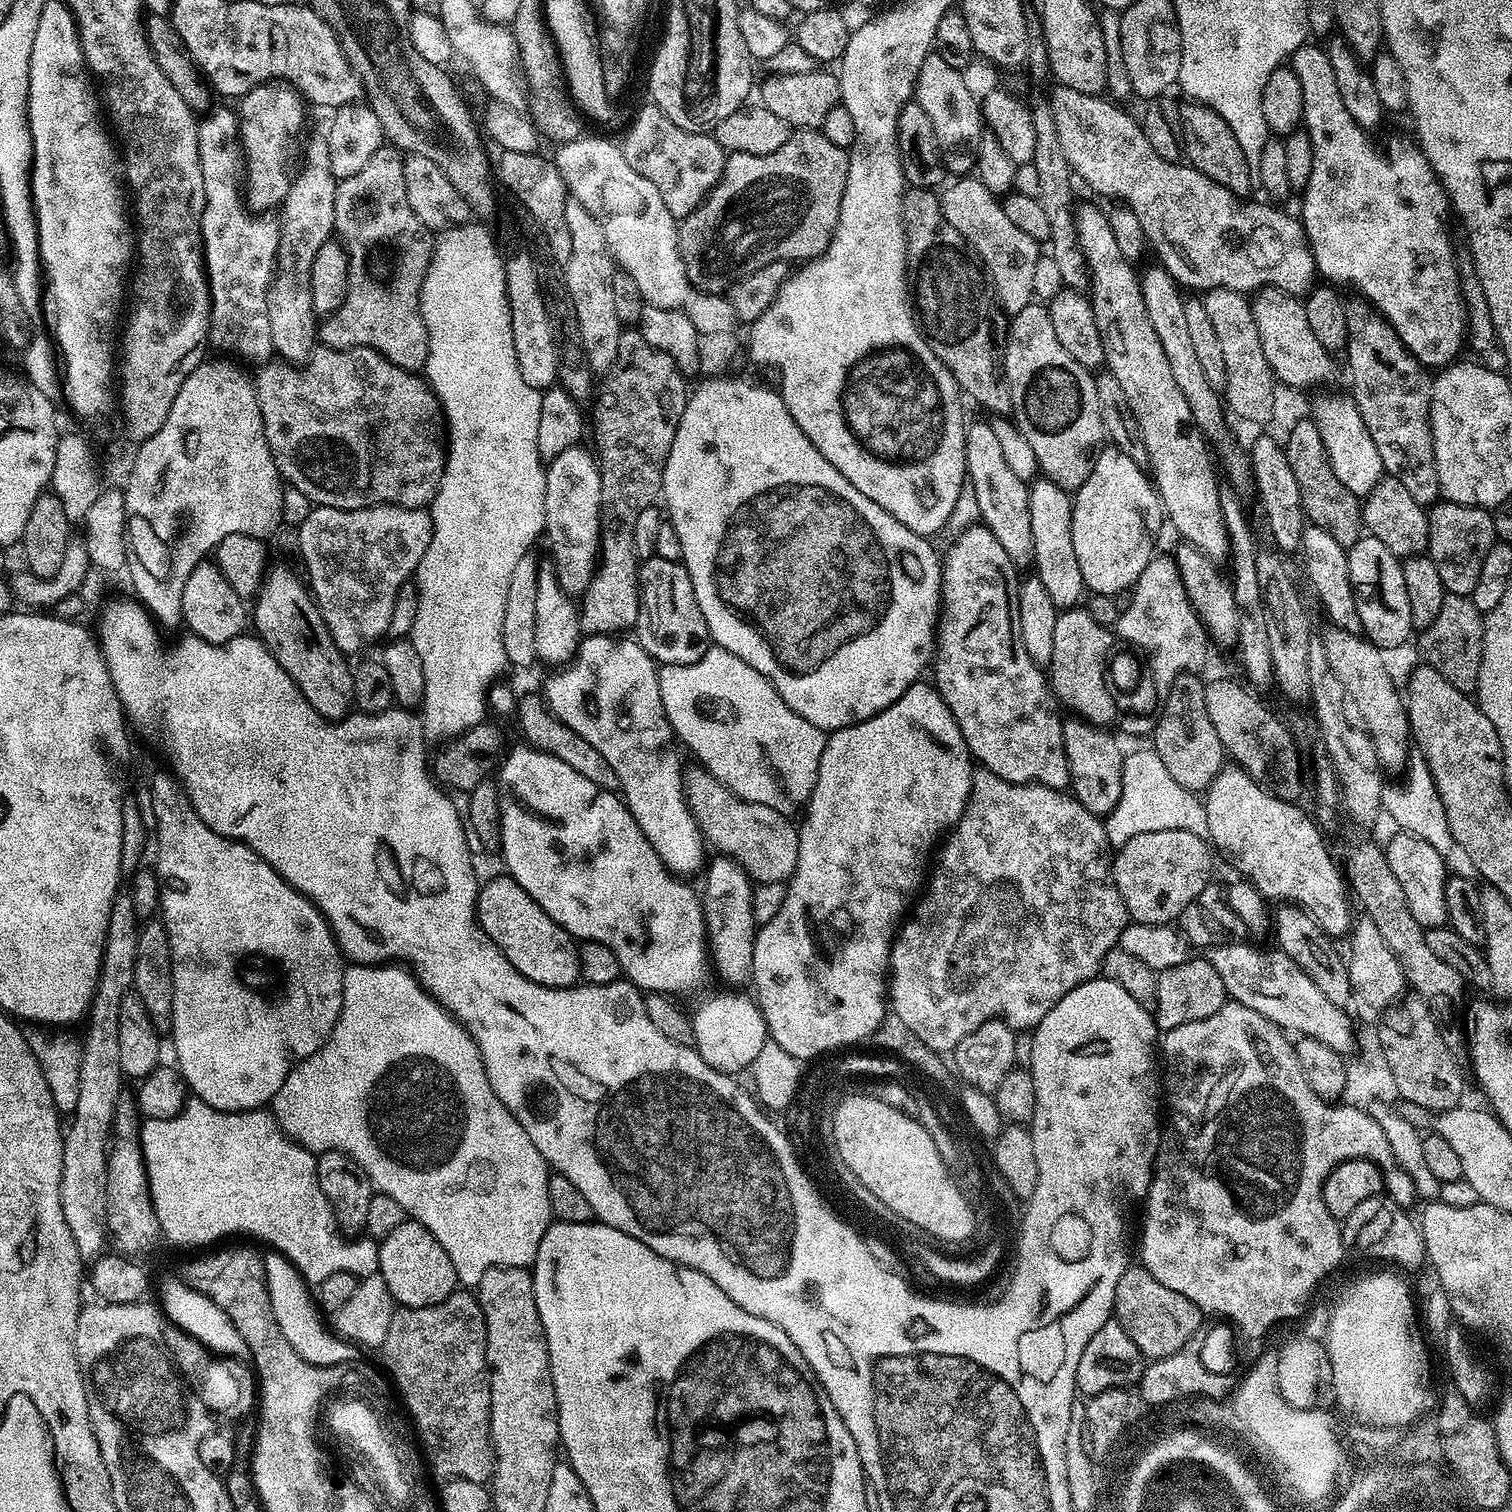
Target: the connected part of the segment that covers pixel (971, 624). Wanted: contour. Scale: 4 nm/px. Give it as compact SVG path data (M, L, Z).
M983 526L966 529L953 544L947 545L946 551L942 556L942 615L934 641L936 691L958 722L977 765L1011 784L1044 784L1047 788L1067 789L1070 781L1062 716L1056 713L1058 704L1049 677L1026 654L1022 643L1022 626L1018 622L1021 577L1015 562L1002 550L1002 542Z

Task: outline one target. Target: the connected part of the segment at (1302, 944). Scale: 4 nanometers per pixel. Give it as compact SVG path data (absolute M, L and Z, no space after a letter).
M1284 902L1277 908L1280 909L1277 912L1275 909L1274 912L1275 947L1285 952L1294 962L1298 962L1298 966L1308 975L1310 982L1314 982L1314 986L1318 986L1318 990L1322 990L1322 994L1326 994L1326 998L1334 1002L1334 1006L1347 1009L1352 1002L1350 974L1345 957L1341 953L1339 956L1335 946L1332 945L1335 944L1333 937L1324 933L1318 922L1314 922L1314 918L1310 918L1310 914L1306 914L1297 904Z

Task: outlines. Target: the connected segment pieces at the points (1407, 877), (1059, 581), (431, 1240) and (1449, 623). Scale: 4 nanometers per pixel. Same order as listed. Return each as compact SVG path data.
M1397 831L1397 836L1392 836L1384 848L1386 862L1390 862L1390 870L1394 878L1402 886L1406 894L1406 906L1410 906L1410 914L1414 914L1414 922L1418 922L1425 930L1429 928L1443 928L1447 925L1446 914L1446 882L1450 869L1444 865L1446 856L1424 842L1422 838L1412 833Z
M1047 478L1033 479L1028 497L1030 498L1030 530L1034 534L1034 575L1040 579L1042 586L1046 586L1046 594L1050 594L1050 599L1054 601L1057 610L1075 608L1085 599L1086 589L1082 570L1078 566L1078 557L1074 554L1073 497L1069 489Z
M408 1218L398 1226L398 1230L390 1230L388 1236L379 1241L380 1245L380 1277L390 1286L392 1299L401 1308L421 1308L434 1306L442 1302L451 1293L457 1291L458 1281L454 1274L454 1264L446 1250L442 1250L438 1238L426 1230L424 1224Z
M1445 595L1442 610L1438 618L1430 622L1420 633L1420 652L1423 663L1429 664L1450 686L1460 692L1475 693L1478 682L1478 670L1482 662L1482 634L1484 633L1484 616L1474 606L1471 598L1466 596Z

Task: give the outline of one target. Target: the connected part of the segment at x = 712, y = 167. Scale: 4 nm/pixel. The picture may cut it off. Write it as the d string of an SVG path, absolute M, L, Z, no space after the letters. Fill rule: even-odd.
M645 103L644 109L637 111L623 133L622 147L626 162L646 178L654 182L654 190L662 194L670 214L683 218L699 206L712 187L720 181L724 169L726 153L716 141L715 135L707 131L691 132L666 118L664 111L654 103Z

